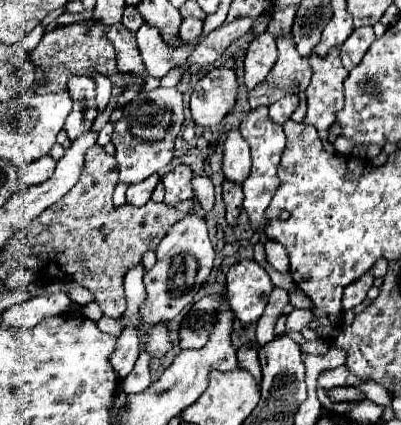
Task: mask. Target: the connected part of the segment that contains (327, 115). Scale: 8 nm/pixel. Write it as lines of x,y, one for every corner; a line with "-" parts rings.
330,48
328,56
326,58
320,58
320,56
310,56
308,58
314,74
312,74
312,82
306,90
306,104
308,104
308,112
306,112
306,118
304,118
304,124
310,124
318,130
318,136
320,136
324,149
331,154
338,154
334,145
328,143
328,130
330,126
336,122
336,114
342,110
344,106
344,90
342,90
342,82
344,78
348,76
348,70
340,64
340,50
338,48

